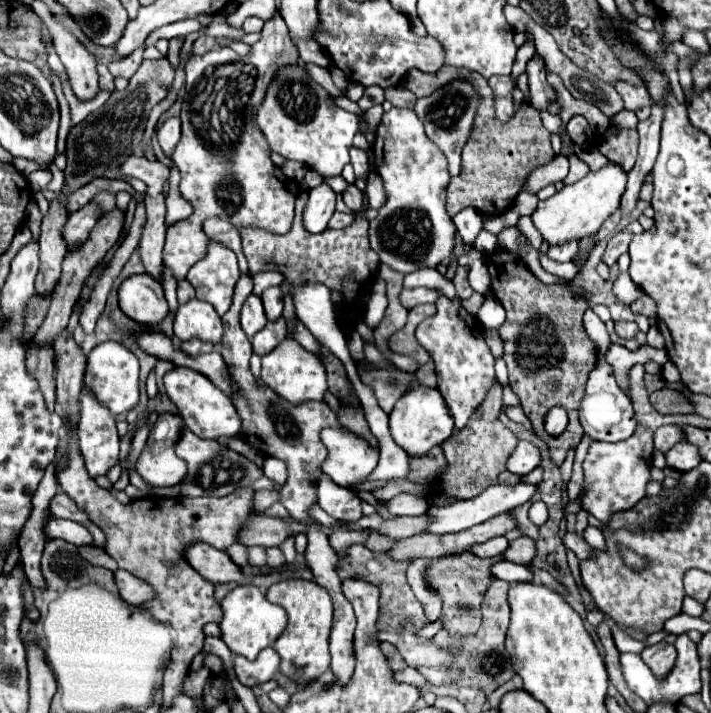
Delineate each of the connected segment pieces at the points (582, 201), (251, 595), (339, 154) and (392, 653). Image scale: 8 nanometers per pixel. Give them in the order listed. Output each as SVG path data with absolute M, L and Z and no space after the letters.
M608 164L598 172L590 172L582 180L564 186L560 192L556 192L552 198L538 202L538 208L532 212L532 222L536 230L540 232L542 240L548 242L548 246L562 246L564 242L570 242L574 238L584 238L590 234L596 234L602 222L618 210L620 196L626 188L626 172L620 164Z
M252 584L236 586L222 600L222 610L224 610L224 618L220 622L222 640L226 642L226 646L234 654L240 654L240 656L244 656L248 660L254 660L260 650L272 646L276 642L276 638L282 634L282 630L286 628L286 624L288 624L288 616L282 610L282 606L268 602L264 592L258 586L252 586Z
M286 66L276 74L274 82L270 84L264 104L256 114L256 122L274 152L282 154L286 160L306 164L322 178L330 178L338 176L342 168L350 162L348 150L352 148L352 138L360 130L362 122L372 130L374 122L378 126L384 110L380 104L376 104L374 110L370 108L362 116L346 112L332 102L330 94L320 84L308 78L302 66Z
M382 642L380 648L382 648L382 652L386 654L390 666L392 666L396 672L400 672L400 670L406 668L406 660L398 654L398 650L394 650L394 646L390 646L390 642Z

